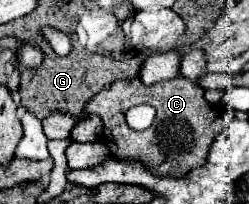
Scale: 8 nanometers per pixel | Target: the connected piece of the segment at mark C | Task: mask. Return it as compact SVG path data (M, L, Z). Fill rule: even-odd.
M138 77L116 81L110 89L100 91L96 97L88 101L86 113L96 113L102 117L104 121L102 141L108 145L110 153L116 159L132 157L132 161L140 161L156 177L174 177L174 179L182 179L192 169L206 163L206 153L210 151L214 137L232 121L230 111L216 113L216 109L204 99L204 91L190 85L190 81L186 81L184 77L160 81L158 85L150 85L150 87L146 87ZM140 103L152 105L156 109L156 119L152 127L148 127L146 131L132 131L126 125L124 115L130 107ZM126 151L130 151L130 155Z

